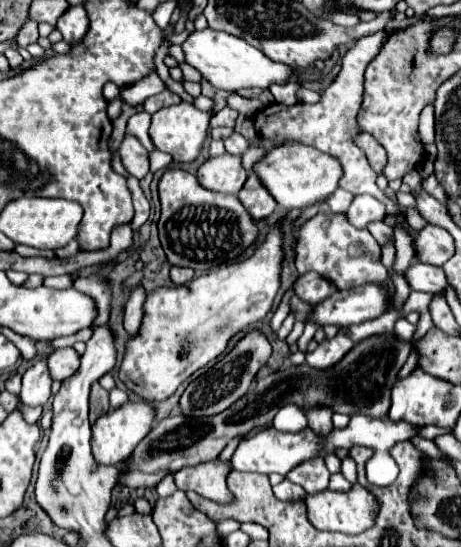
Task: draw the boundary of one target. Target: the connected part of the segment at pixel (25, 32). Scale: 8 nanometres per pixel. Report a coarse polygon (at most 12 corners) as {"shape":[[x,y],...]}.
{"shape":[[28,19],[16,35],[16,43],[28,47],[38,41],[38,23]]}

